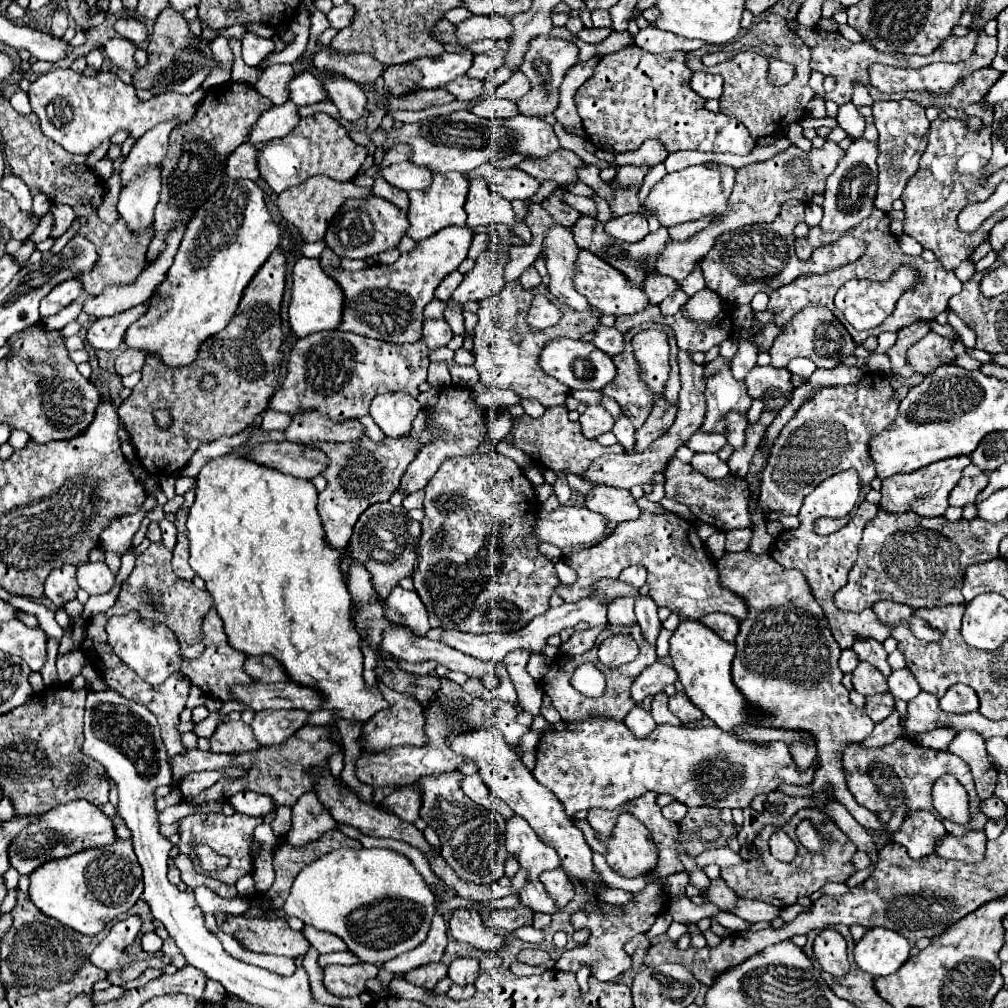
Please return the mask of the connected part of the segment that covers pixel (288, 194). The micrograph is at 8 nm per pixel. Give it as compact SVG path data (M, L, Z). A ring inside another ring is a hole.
M317 175L297 187L291 187L291 189L285 189L283 193L279 193L275 203L281 211L281 217L287 223L295 225L307 243L313 243L313 241L323 241L325 229L327 229L329 221L333 219L333 213L337 213L337 209L341 207L341 201L347 201L349 197L367 197L367 195L369 195L369 189L357 187L353 181L339 183L331 177Z

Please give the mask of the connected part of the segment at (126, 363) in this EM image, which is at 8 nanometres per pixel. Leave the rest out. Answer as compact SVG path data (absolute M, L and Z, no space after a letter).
M127 349L117 357L115 373L117 373L117 377L127 377L135 371L141 371L143 363L145 363L145 357L141 357L141 353L137 353L135 349Z

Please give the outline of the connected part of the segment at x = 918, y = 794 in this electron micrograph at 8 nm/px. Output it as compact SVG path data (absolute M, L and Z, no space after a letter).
M899 737L895 743L883 745L879 749L865 749L859 743L849 743L843 751L841 763L843 763L843 771L845 771L845 779L847 779L847 787L849 787L851 795L855 797L855 801L859 805L867 807L869 811L875 811L875 813L881 813L887 809L895 811L901 803L907 801L909 811L927 810L936 814L931 796L933 783L937 779L941 779L943 775L953 775L965 787L965 791L969 795L971 819L965 825L957 825L957 823L951 823L951 821L940 817L945 829L953 835L963 835L969 829L983 829L985 823L989 821L979 811L981 799L975 793L975 785L973 785L969 767L959 757L953 757L953 753L927 749L909 737Z

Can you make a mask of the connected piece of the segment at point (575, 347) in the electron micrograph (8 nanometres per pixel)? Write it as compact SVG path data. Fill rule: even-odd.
M557 337L557 339L549 341L539 355L539 367L545 375L551 375L553 379L561 381L563 385L567 385L571 389L601 391L615 377L613 359L605 357L605 353L601 353L593 343L587 343L587 341L581 341L581 339L573 341L573 339Z

